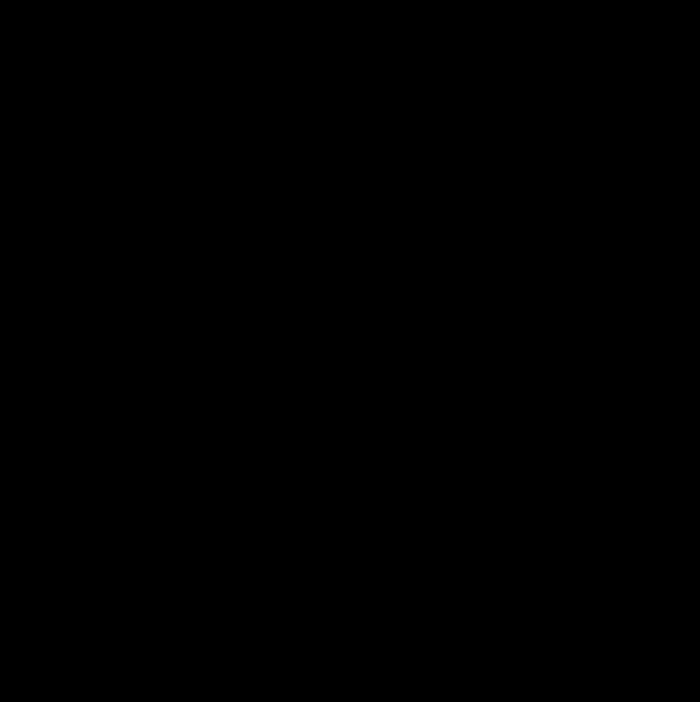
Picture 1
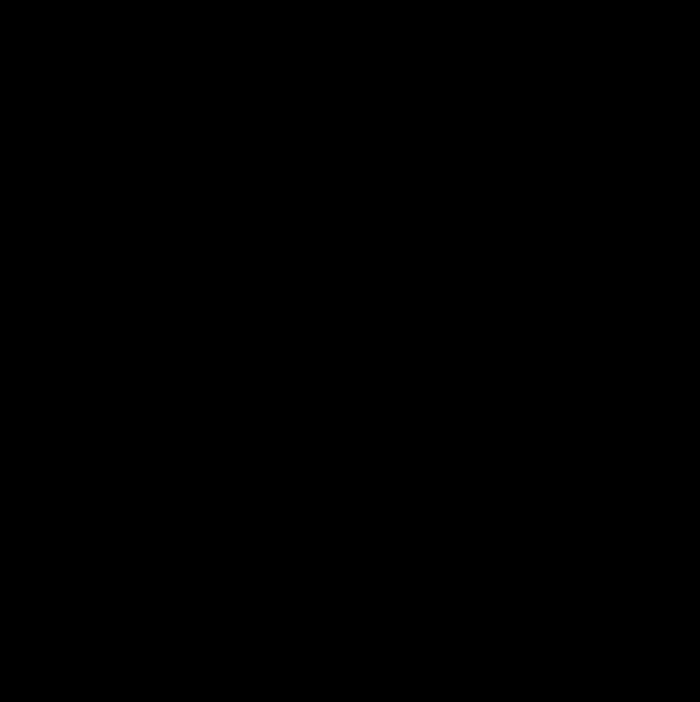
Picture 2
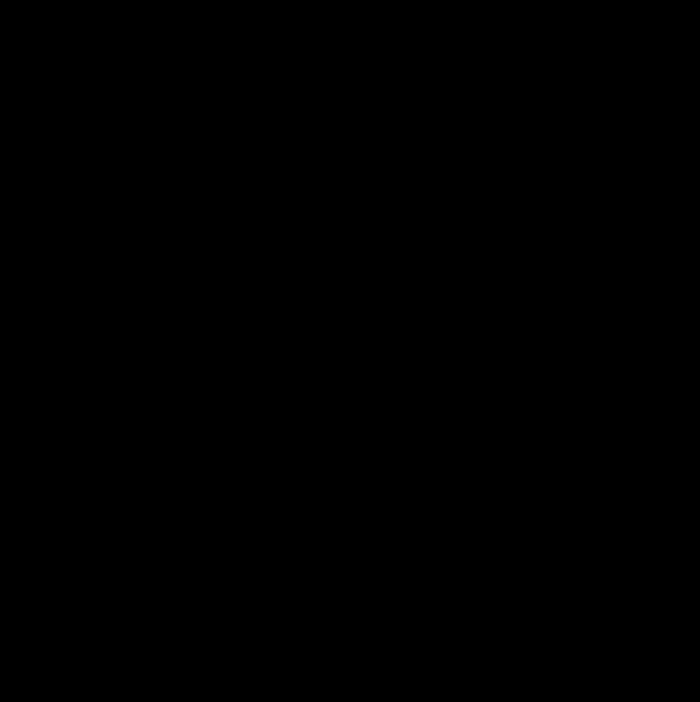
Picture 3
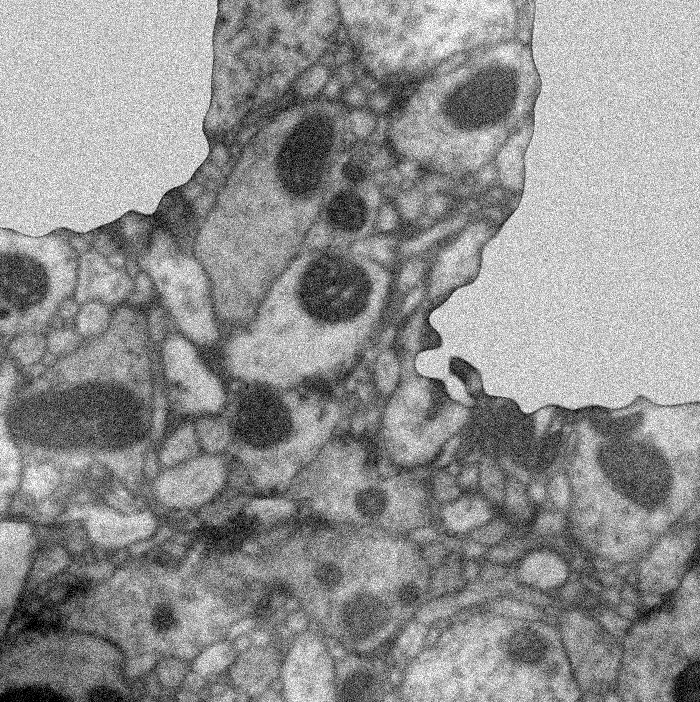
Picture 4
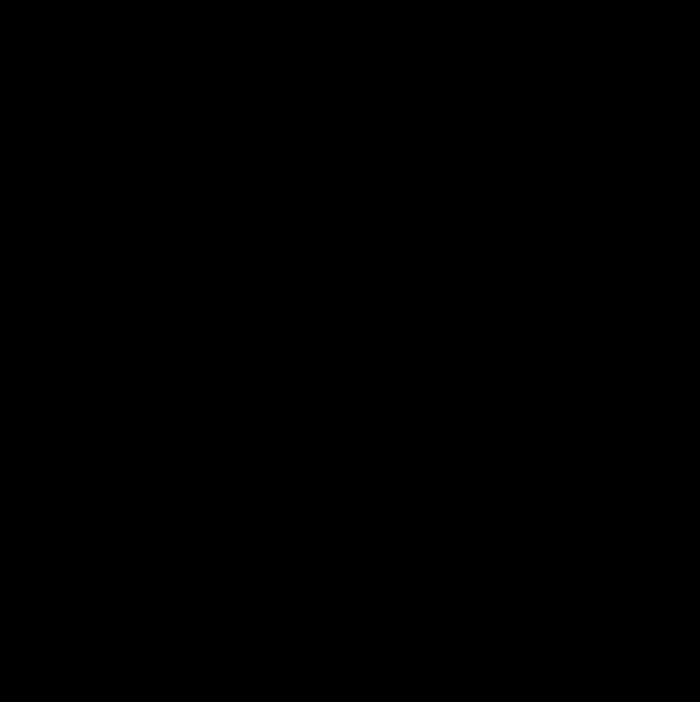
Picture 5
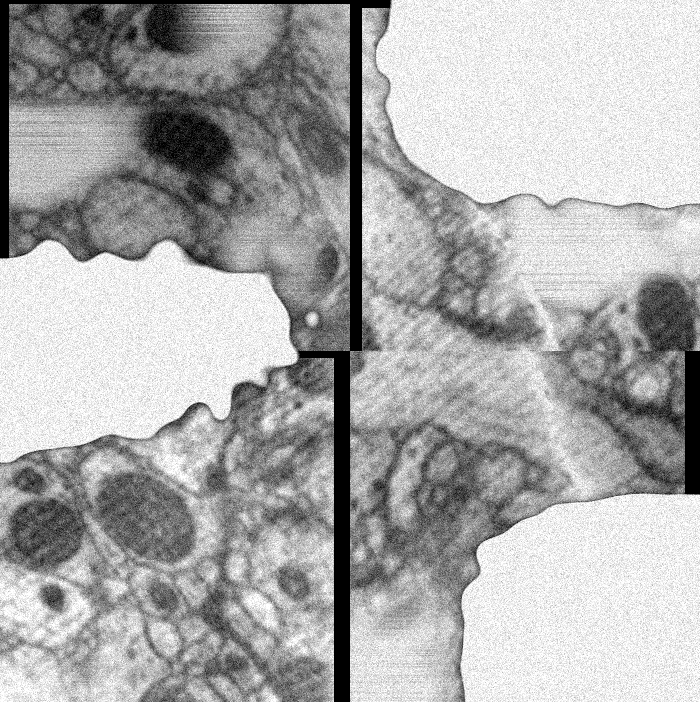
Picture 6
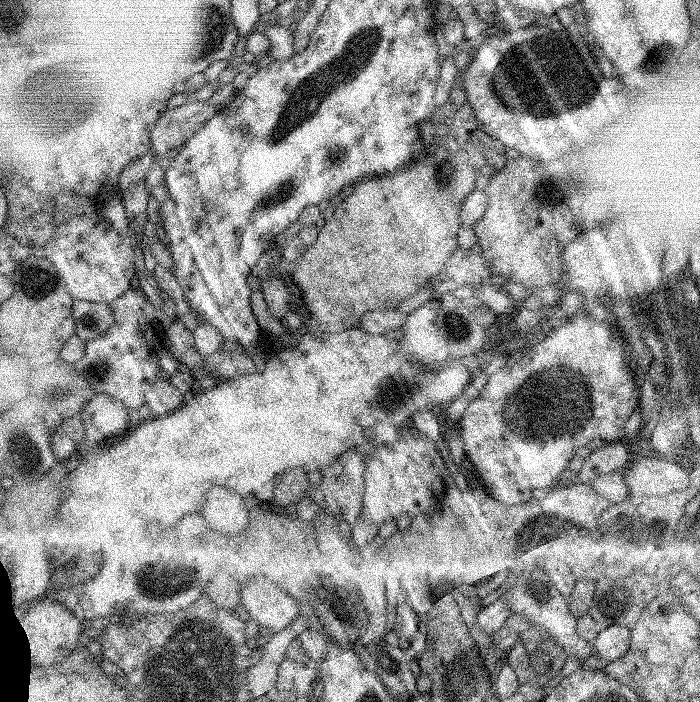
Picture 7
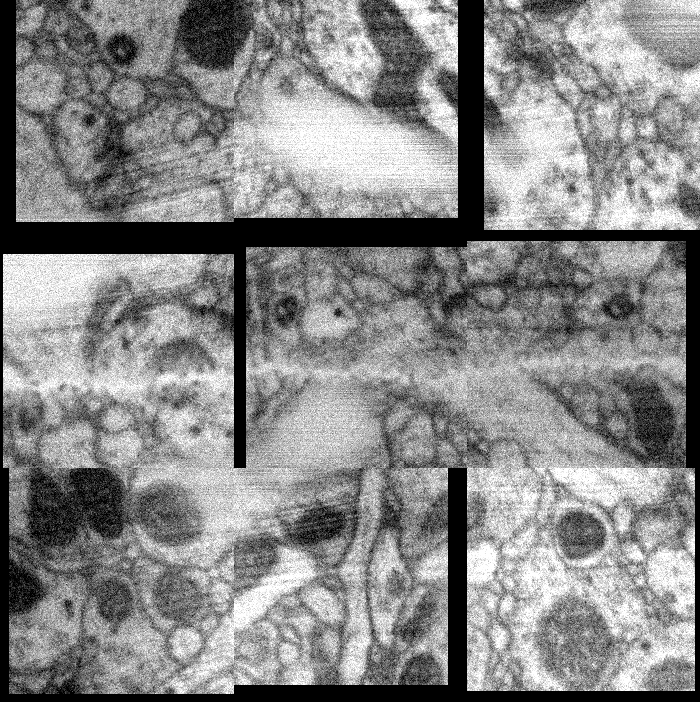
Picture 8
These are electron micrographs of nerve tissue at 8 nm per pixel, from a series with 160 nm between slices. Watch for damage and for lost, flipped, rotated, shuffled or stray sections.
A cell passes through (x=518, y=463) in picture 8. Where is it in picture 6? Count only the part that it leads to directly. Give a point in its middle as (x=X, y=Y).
(x=499, y=473)

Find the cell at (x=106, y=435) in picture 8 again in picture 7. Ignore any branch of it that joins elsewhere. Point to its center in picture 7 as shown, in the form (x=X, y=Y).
(x=611, y=486)

